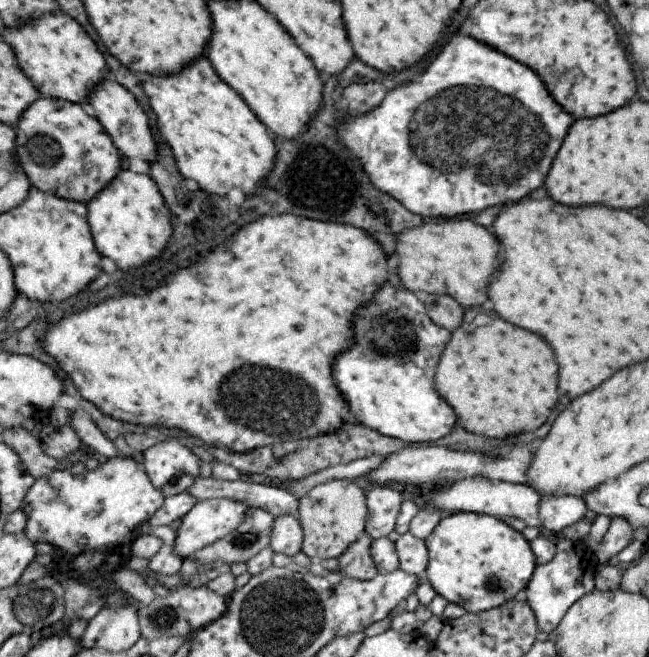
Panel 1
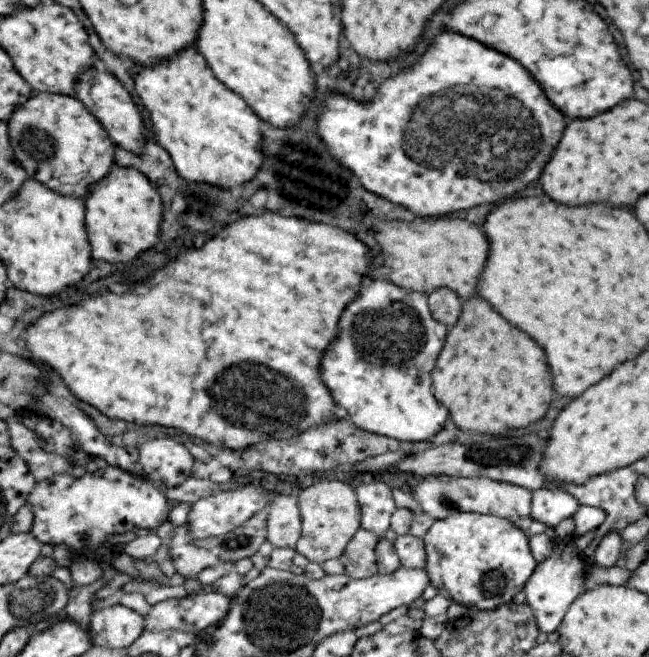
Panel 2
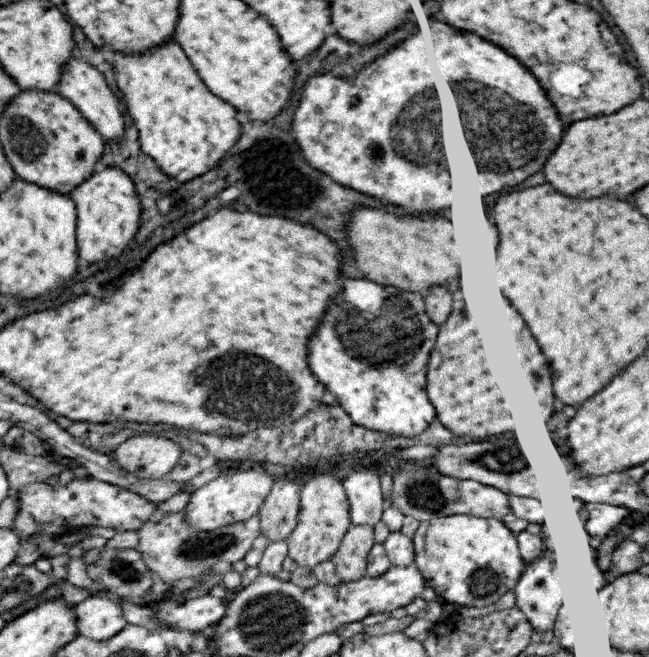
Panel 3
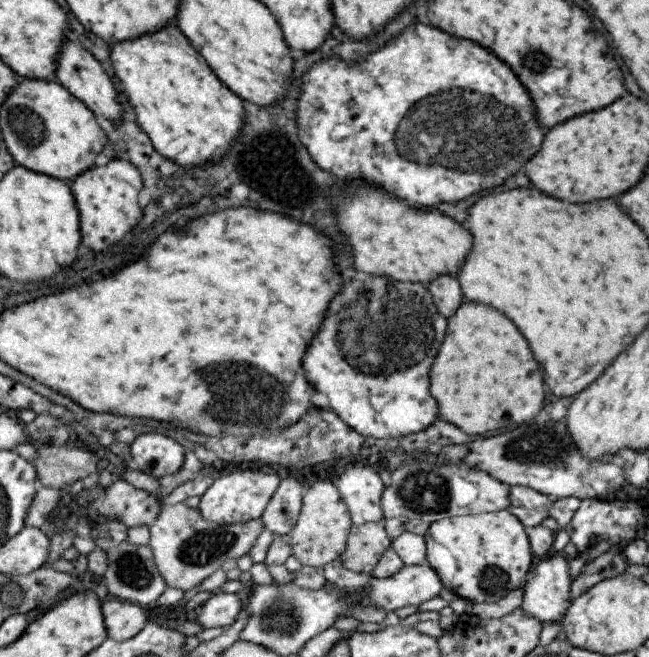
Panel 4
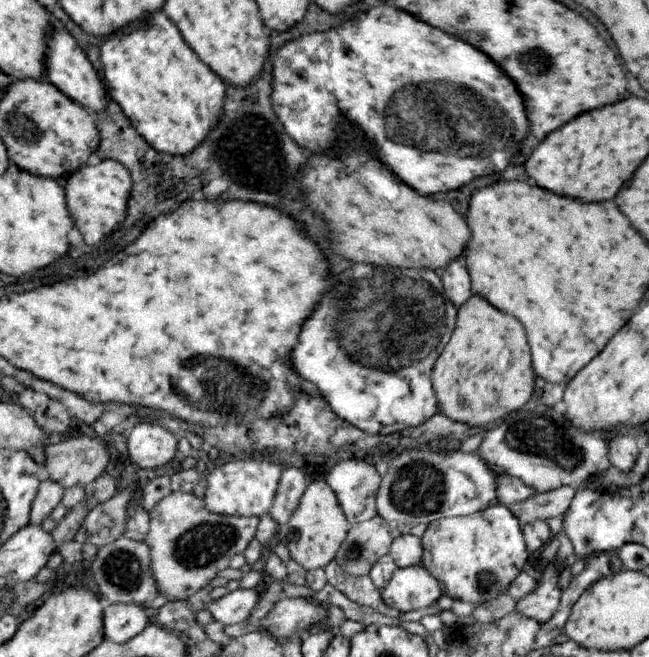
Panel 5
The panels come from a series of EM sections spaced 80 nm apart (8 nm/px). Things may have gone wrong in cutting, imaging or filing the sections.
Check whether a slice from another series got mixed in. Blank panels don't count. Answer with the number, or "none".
none

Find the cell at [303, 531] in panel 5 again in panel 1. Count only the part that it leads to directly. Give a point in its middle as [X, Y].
[334, 515]

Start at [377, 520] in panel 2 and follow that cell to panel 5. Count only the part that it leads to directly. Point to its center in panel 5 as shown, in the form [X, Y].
[356, 484]

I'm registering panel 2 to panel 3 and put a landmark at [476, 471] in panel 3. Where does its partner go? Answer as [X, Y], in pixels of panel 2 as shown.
[488, 467]

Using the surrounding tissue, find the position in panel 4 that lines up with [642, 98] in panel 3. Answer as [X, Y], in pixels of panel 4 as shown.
[631, 95]

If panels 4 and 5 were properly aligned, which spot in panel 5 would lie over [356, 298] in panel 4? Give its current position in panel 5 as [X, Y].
[368, 291]

